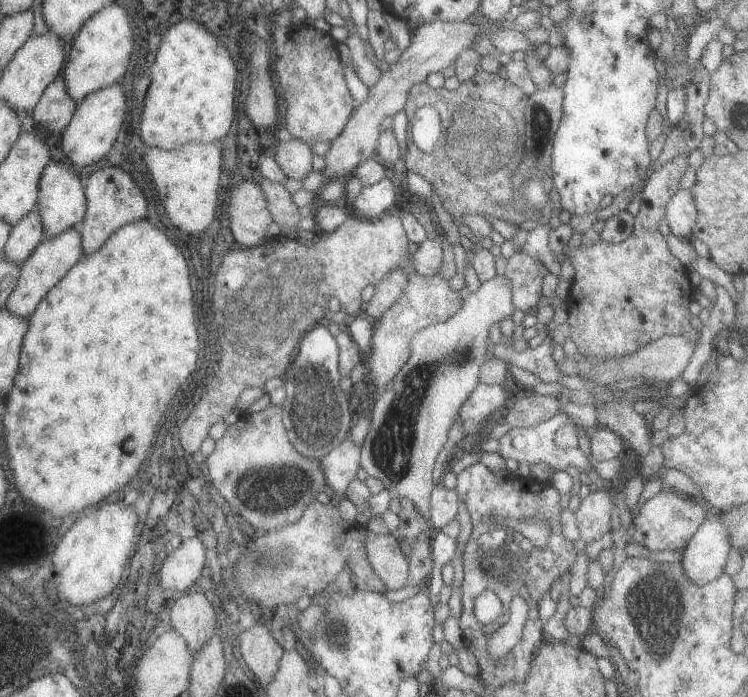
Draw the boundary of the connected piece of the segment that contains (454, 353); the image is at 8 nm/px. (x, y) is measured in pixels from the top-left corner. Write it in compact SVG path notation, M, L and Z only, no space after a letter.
M497 274L483 281L448 319L423 327L413 335L405 364L383 390L371 396L373 400L379 394L375 404L369 400L366 411L370 423L360 445L360 470L364 476L380 480L393 497L411 501L426 522L435 457L445 444L457 409L479 383L480 366L487 357L489 326L512 312L509 282Z

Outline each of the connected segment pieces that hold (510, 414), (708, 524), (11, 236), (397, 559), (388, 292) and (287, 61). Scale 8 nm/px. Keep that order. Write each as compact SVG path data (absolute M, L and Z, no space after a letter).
M520 394L515 402L508 406L501 422L509 428L535 426L554 417L559 412L560 405L554 396Z
M720 516L705 519L681 551L683 572L693 584L701 586L723 574L731 548Z
M36 208L25 214L10 228L1 256L19 266L42 241L41 225Z
M366 530L364 551L375 576L386 590L406 585L408 562L399 549L399 538L394 534L378 535Z
M401 269L391 271L374 286L374 293L367 302L363 314L378 319L402 293L408 281L408 274Z
M306 26L288 34L286 43L273 56L273 74L275 74L273 82L275 82L277 90L281 90L279 96L285 106L283 116L279 116L279 126L286 128L293 139L302 140L309 146L316 142L330 143L341 132L355 107L344 81L343 63L339 61L338 54L337 43L328 32L321 32L316 28Z

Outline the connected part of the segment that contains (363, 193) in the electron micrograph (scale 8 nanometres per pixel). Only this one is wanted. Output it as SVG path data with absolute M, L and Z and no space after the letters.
M385 176L379 182L362 187L359 194L350 202L352 210L357 210L364 219L376 219L385 211L396 209L396 194L390 176Z

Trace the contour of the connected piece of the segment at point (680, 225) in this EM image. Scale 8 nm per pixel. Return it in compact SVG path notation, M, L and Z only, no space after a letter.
M679 189L668 198L663 218L671 234L690 238L696 216L696 206L689 189Z

